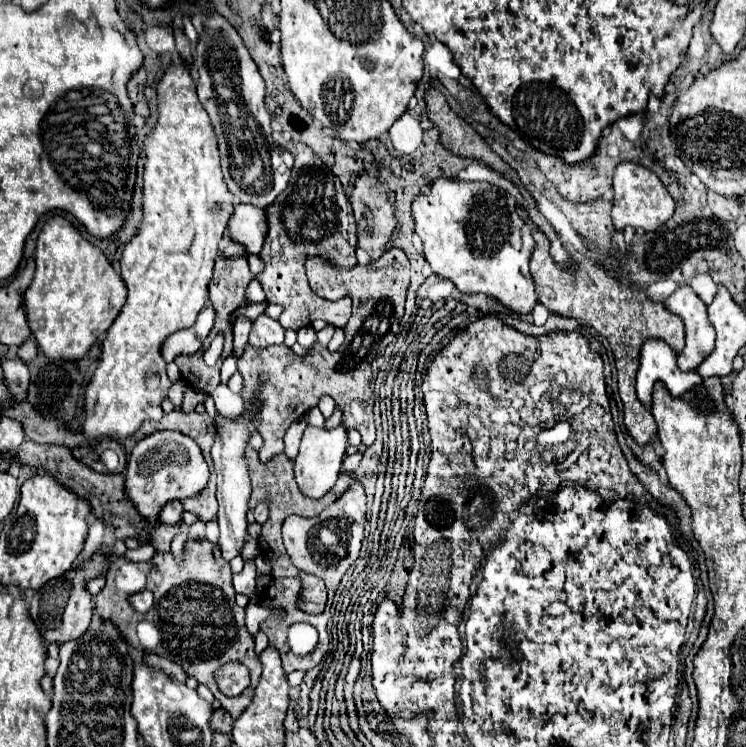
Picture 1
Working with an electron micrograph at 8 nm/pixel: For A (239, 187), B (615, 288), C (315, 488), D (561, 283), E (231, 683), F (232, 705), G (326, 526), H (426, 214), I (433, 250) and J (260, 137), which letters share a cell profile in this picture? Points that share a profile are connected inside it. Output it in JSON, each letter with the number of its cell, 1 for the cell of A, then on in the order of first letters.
{"A":1,"B":2,"C":3,"D":2,"E":4,"F":5,"G":6,"H":7,"I":7,"J":1}

